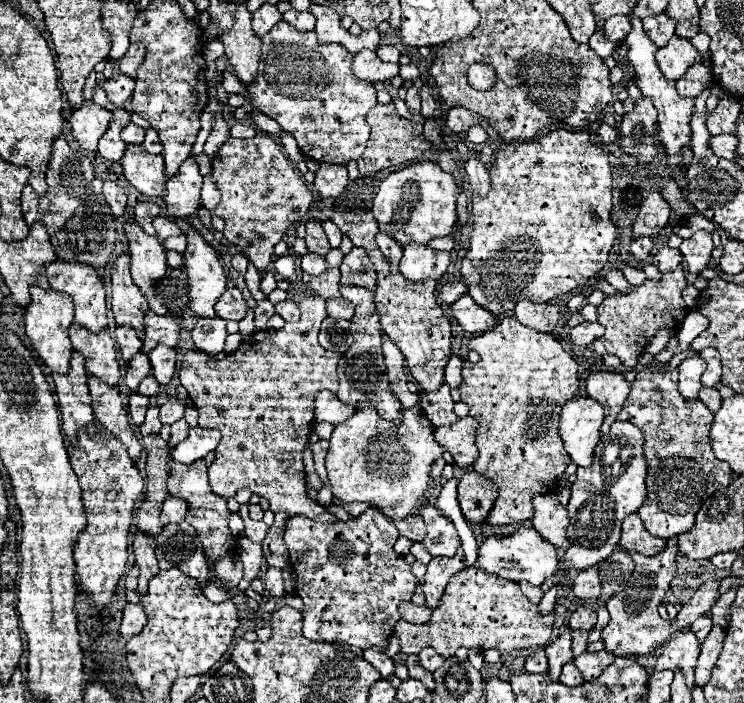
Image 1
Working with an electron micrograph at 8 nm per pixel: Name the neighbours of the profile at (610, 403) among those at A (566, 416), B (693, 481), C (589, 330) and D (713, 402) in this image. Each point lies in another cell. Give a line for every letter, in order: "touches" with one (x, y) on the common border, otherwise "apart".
A: touches (603, 410)
B: touches (627, 395)
C: apart
D: apart

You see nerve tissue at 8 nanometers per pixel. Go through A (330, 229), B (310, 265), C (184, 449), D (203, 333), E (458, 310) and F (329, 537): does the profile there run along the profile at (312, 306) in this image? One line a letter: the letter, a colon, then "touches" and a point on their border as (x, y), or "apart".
A: apart
B: apart
C: touches (213, 428)
D: touches (206, 352)
E: apart
F: touches (305, 516)

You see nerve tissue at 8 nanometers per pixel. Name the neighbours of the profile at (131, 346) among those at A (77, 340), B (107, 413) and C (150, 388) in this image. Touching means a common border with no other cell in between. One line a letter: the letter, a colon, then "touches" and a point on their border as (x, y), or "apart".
A: touches (114, 341)
B: apart
C: apart

